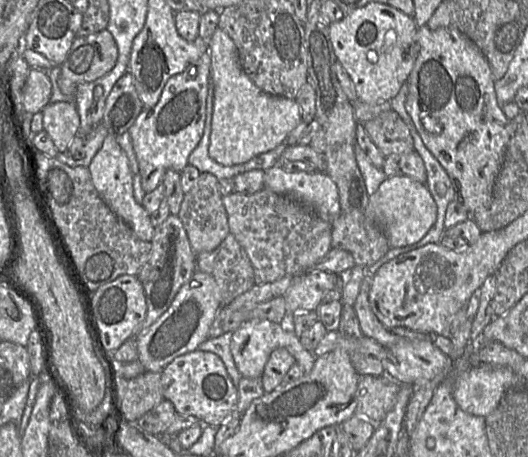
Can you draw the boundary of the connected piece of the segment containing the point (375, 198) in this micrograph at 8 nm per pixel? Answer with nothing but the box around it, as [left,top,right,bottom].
[365,176,437,248]

